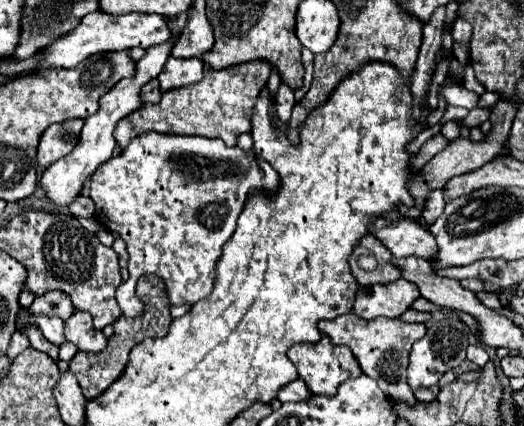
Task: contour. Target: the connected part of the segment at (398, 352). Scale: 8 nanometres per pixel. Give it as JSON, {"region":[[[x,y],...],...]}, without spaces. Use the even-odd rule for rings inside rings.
{"region":[[[353,312],[337,316],[333,320],[321,320],[321,324],[317,326],[321,328],[321,334],[329,336],[333,344],[343,344],[347,346],[353,356],[357,358],[363,374],[367,374],[369,378],[377,380],[379,388],[393,400],[397,402],[409,402],[409,406],[417,404],[413,390],[409,388],[409,384],[405,382],[405,366],[409,360],[409,350],[413,346],[413,342],[417,342],[419,338],[425,336],[425,326],[423,324],[409,324],[403,322],[399,318],[375,318],[375,320],[363,320],[357,318]]]}

